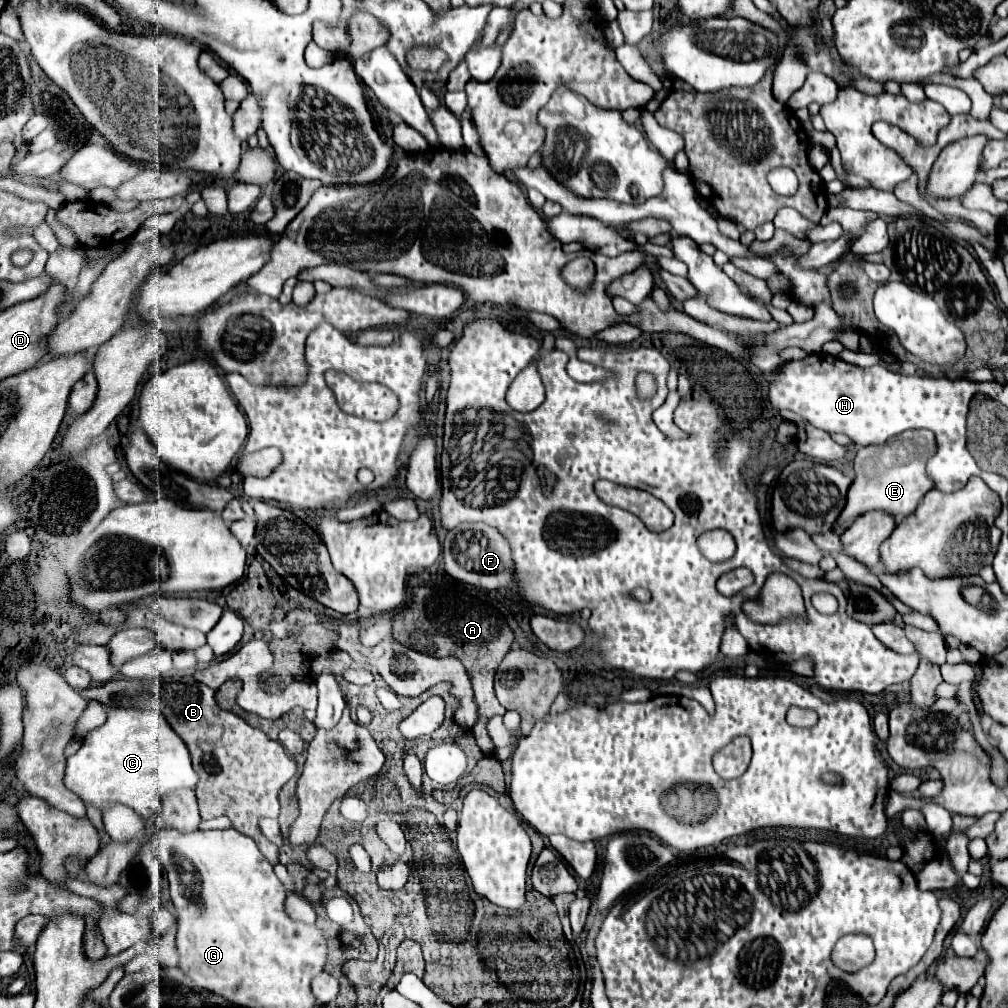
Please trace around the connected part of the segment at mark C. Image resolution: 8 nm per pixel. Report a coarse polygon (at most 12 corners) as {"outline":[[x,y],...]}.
{"outline":[[107,708],[67,758],[65,786],[145,820],[195,788],[161,710]]}

